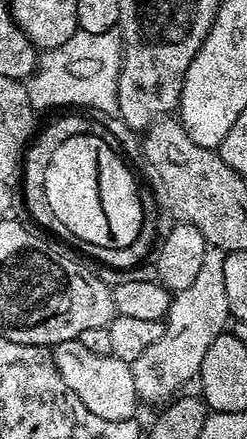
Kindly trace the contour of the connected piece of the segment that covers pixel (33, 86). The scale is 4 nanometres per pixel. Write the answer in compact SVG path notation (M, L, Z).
M113 30L102 34L78 32L71 36L71 40L67 40L67 44L59 44L59 48L46 50L38 57L37 69L27 82L29 99L37 112L65 106L61 108L98 110L101 114L113 116L117 114L117 81L120 71L120 33Z

